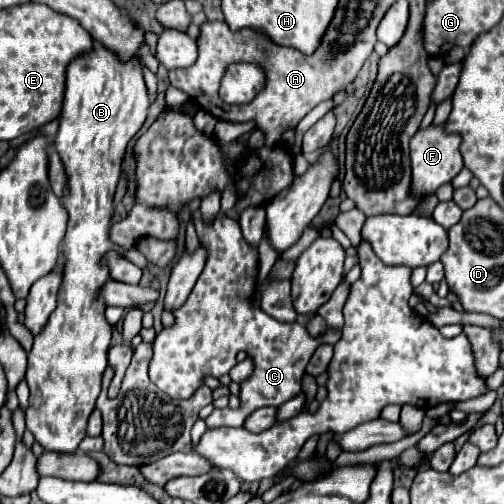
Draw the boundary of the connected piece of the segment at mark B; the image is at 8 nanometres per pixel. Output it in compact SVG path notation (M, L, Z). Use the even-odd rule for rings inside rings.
M94 43L92 51L70 63L66 77L64 105L60 115L60 129L54 139L54 147L66 171L66 195L62 197L62 207L68 211L68 231L60 247L60 255L64 255L64 281L58 289L58 307L52 311L50 321L42 329L42 335L34 337L32 351L28 353L28 371L26 371L26 383L30 387L26 429L32 431L34 439L46 451L74 453L78 449L80 441L86 435L86 421L100 395L102 373L108 365L106 353L113 328L104 317L106 303L98 295L102 285L110 279L110 271L104 265L104 255L108 251L116 251L120 257L126 257L141 269L148 265L146 257L138 249L122 249L120 245L110 241L110 227L114 217L114 193L122 173L122 159L126 155L126 147L130 139L144 125L148 107L150 107L150 99L142 79L142 69L136 59L128 63L120 63L114 57L114 53L106 51L100 43Z

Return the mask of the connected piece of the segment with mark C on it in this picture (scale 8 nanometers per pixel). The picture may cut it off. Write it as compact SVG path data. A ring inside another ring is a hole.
M200 209L191 213L194 217L194 225L199 241L202 241L208 247L208 261L206 267L200 275L200 279L194 285L194 291L190 293L190 297L186 299L186 303L172 311L174 315L174 323L170 327L164 327L160 331L160 335L154 341L154 357L150 363L150 379L152 383L170 395L172 399L190 399L192 393L202 385L204 375L212 375L212 377L220 377L226 375L234 365L236 365L236 355L241 351L246 351L248 357L254 361L254 371L252 371L252 381L254 381L254 391L252 391L252 401L254 407L280 407L282 403L290 401L292 397L296 397L296 393L302 389L302 377L304 377L304 369L312 357L312 353L316 351L316 347L320 345L334 345L340 335L342 335L342 307L348 299L350 293L350 283L340 283L336 287L336 291L332 293L332 297L320 307L320 315L326 321L326 333L320 337L310 337L306 329L302 329L298 323L282 323L276 321L274 317L266 315L260 307L252 305L252 297L256 295L256 283L258 283L258 269L260 269L260 261L258 261L258 249L252 247L250 243L246 243L246 239L242 237L240 225L236 219L218 213L210 223L202 219Z

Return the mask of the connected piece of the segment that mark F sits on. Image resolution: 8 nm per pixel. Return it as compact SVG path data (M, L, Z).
M430 125L420 129L410 141L410 159L412 159L412 193L414 195L430 195L444 183L450 183L460 169L464 167L460 155L462 137L458 133L446 133L442 125Z

